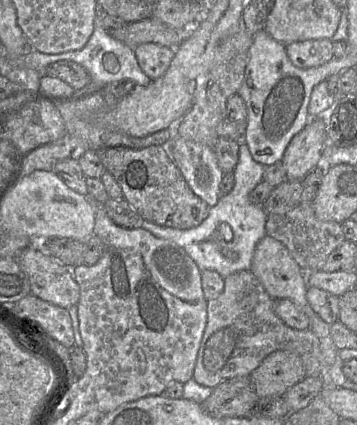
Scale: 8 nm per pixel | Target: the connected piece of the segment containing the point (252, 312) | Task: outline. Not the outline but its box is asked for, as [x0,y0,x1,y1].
[192,270,322,388]

